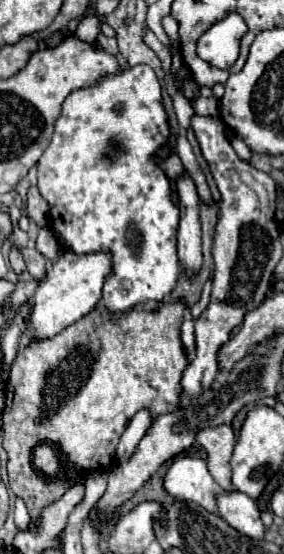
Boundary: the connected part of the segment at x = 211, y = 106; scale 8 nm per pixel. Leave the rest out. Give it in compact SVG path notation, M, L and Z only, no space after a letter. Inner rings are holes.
M199 97L190 101L195 113L202 116L217 116L219 115L219 101L214 98Z

